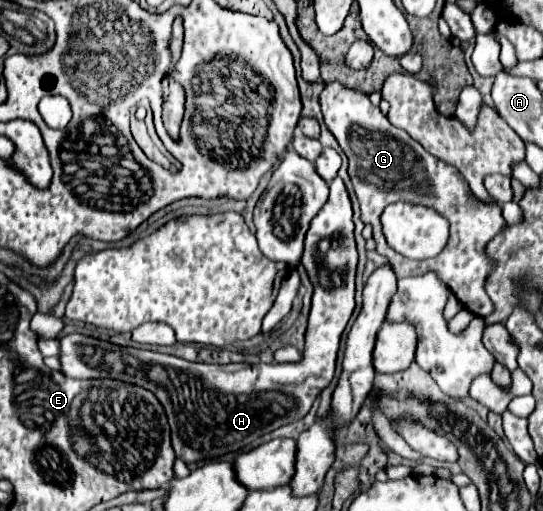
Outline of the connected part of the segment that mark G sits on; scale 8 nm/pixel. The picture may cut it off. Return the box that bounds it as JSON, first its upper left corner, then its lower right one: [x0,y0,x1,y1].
[320,81,506,317]

